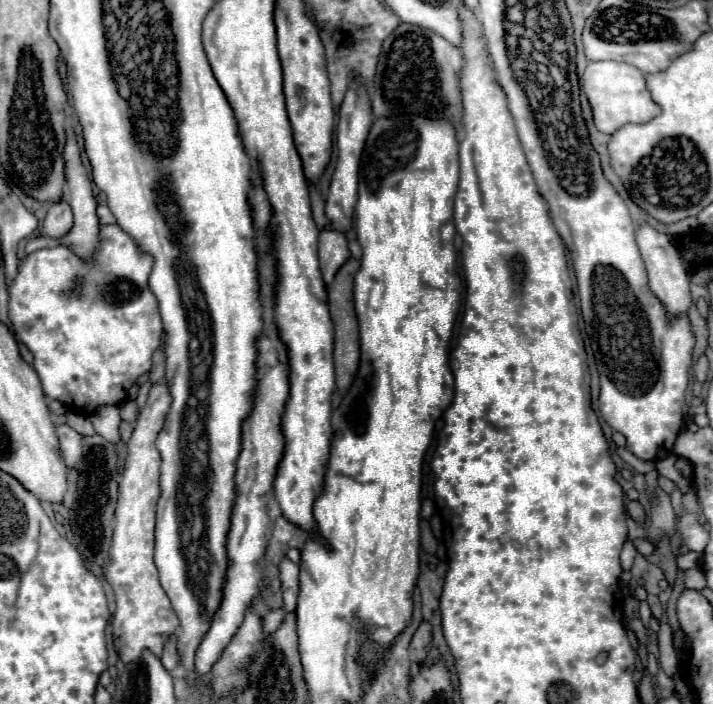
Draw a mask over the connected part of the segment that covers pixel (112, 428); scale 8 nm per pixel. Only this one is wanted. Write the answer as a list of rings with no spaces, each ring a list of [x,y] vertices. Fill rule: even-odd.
[[[104,406],[104,408],[96,410],[96,414],[90,416],[90,420],[94,424],[94,430],[100,436],[104,436],[104,438],[108,438],[110,442],[116,442],[116,444],[120,442],[118,426],[120,426],[122,420],[118,416],[118,408],[116,406]]]

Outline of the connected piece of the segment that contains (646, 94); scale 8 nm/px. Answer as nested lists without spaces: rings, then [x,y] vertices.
[[[590,62],[584,72],[582,88],[594,110],[594,124],[604,134],[614,134],[626,124],[644,124],[660,114],[660,106],[652,100],[644,72],[626,62]]]

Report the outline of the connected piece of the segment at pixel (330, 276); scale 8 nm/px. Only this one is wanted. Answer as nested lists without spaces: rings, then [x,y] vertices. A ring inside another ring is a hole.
[[[322,230],[320,242],[318,242],[318,254],[320,254],[320,270],[324,276],[324,282],[330,284],[334,280],[334,274],[338,268],[350,258],[348,242],[344,232],[340,230]]]

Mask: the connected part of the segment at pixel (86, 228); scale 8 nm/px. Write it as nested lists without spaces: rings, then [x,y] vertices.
[[[68,134],[68,142],[64,148],[64,160],[66,160],[66,190],[64,190],[64,194],[66,194],[66,202],[72,208],[72,214],[74,214],[74,226],[64,238],[60,238],[56,242],[72,246],[72,250],[76,250],[76,254],[80,254],[80,258],[90,258],[92,250],[96,250],[96,238],[100,232],[100,224],[98,224],[98,216],[96,216],[96,200],[92,194],[92,184],[86,174],[86,168],[80,162],[80,148],[72,134]]]

